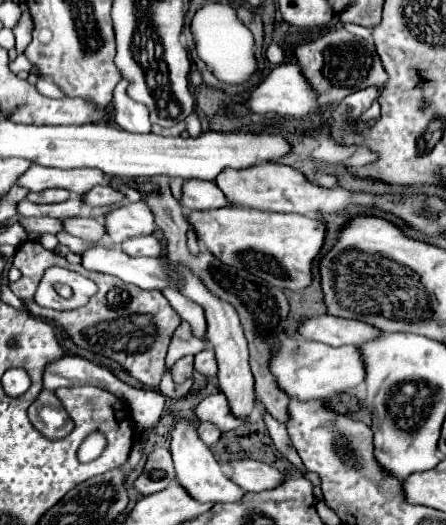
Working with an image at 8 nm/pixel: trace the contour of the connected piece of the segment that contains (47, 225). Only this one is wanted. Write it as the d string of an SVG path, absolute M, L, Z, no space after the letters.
M21 217L19 223L31 233L57 233L61 231L61 221L57 219L49 219L49 217L41 217L41 219L33 219L33 217Z

